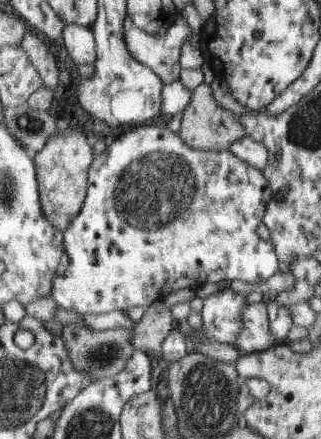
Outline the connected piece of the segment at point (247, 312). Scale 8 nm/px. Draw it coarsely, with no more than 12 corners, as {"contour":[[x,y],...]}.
{"contour":[[266,301],[246,305],[236,339],[243,353],[283,343],[272,334]]}

